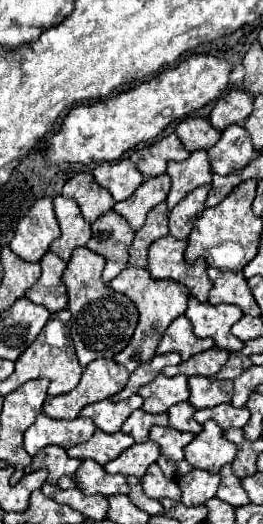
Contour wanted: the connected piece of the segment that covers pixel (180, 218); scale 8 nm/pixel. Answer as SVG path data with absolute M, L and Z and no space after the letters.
M202 185L190 191L172 211L170 211L170 235L174 239L188 239L194 221L204 209L204 199L210 191L210 185Z

